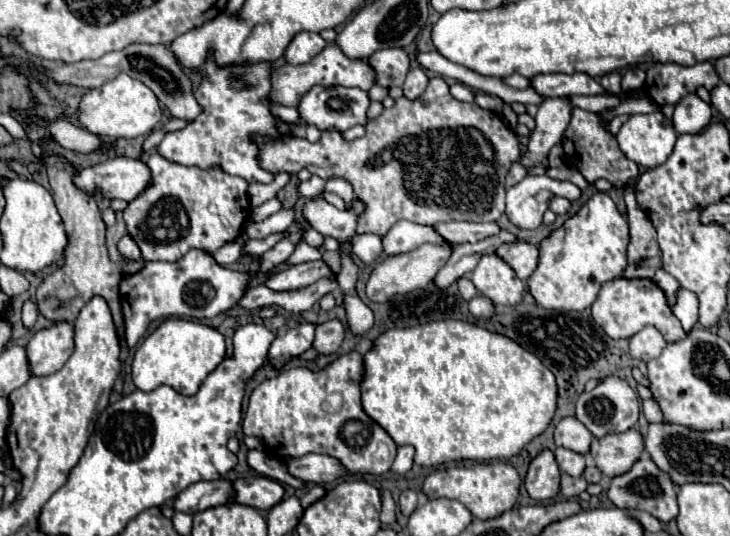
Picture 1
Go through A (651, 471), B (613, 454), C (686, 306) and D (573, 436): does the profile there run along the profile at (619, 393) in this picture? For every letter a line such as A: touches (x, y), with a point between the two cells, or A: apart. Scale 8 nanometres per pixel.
A: apart
B: touches (614, 433)
C: apart
D: touches (585, 426)

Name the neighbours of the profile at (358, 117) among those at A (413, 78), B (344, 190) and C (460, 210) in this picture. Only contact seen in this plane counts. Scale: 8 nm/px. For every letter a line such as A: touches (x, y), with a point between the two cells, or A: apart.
A: apart
B: apart
C: touches (332, 129)

